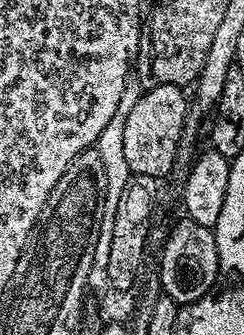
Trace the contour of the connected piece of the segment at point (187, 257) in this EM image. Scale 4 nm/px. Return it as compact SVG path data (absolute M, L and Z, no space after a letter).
M185 216L179 218L179 222L171 228L170 235L162 246L157 281L160 283L161 293L178 303L179 307L183 307L200 300L214 287L214 282L218 279L218 253L211 227L196 224L196 220Z

